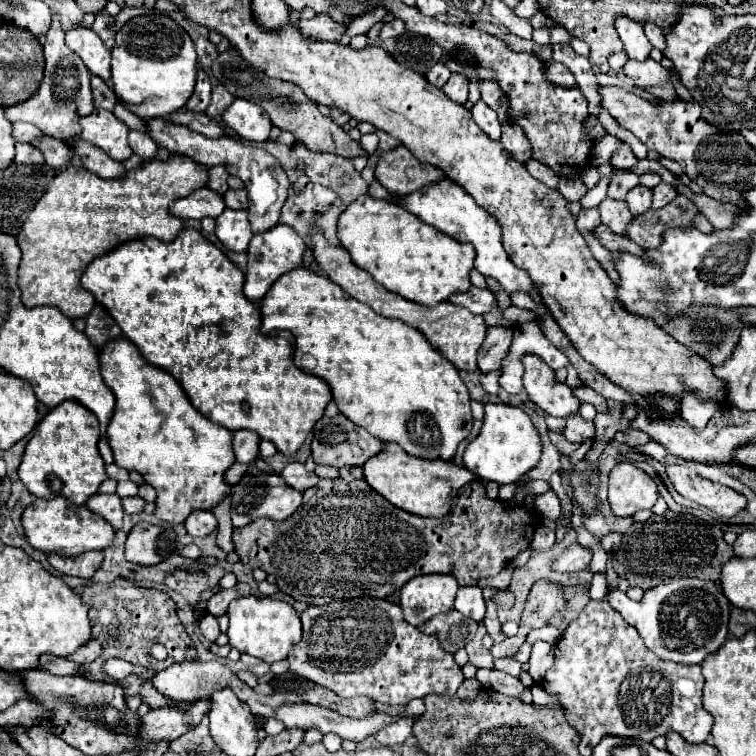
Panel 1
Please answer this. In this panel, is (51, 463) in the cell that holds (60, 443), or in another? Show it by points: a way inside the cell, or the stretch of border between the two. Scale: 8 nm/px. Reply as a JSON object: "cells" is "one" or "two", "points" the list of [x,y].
{"cells":"one","points":[[54,453]]}

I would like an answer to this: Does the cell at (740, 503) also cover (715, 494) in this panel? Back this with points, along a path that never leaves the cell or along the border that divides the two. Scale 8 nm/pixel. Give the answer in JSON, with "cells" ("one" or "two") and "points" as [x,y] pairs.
{"cells":"one","points":[[725,500]]}

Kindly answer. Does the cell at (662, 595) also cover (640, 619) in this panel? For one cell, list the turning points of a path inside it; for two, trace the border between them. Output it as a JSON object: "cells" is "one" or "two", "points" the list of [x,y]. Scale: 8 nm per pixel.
{"cells":"one","points":[[652,605]]}

